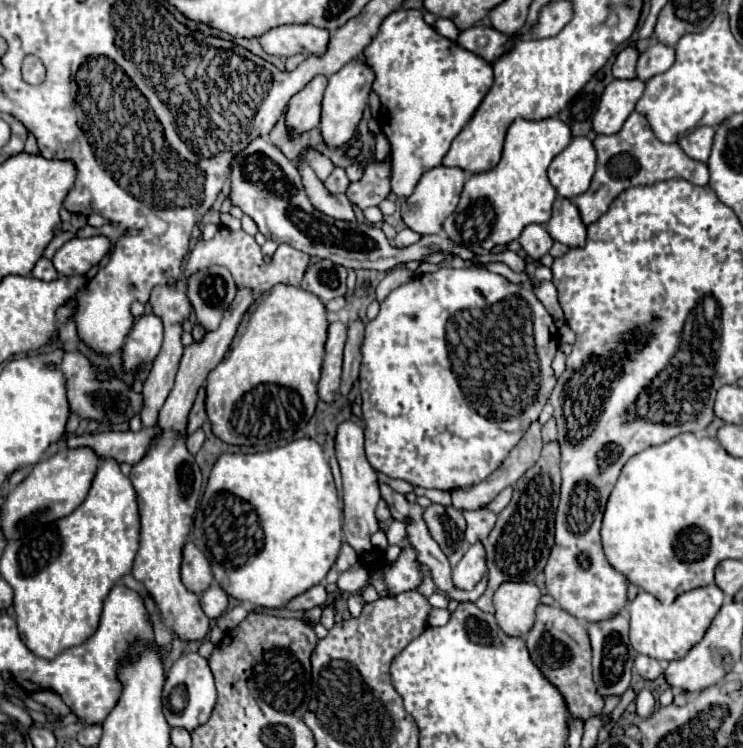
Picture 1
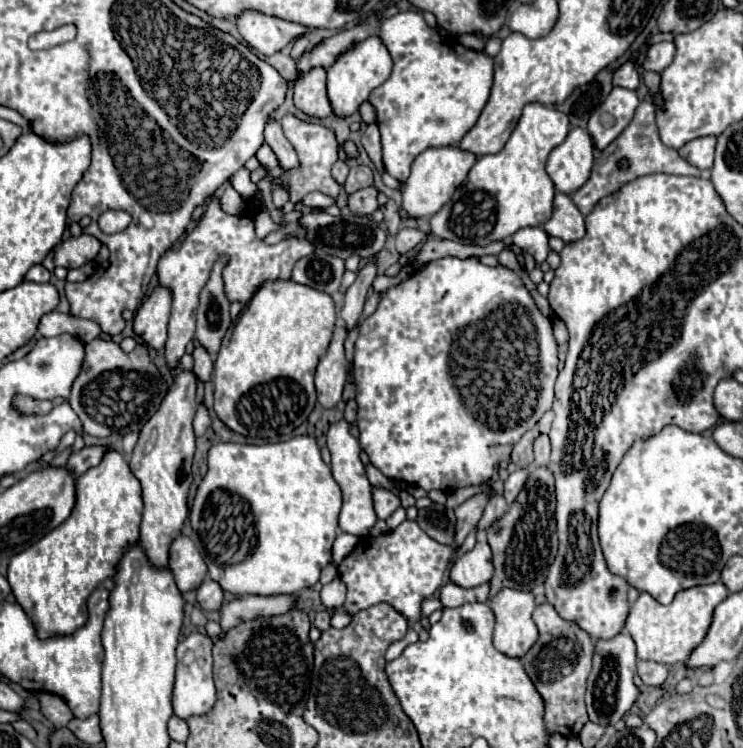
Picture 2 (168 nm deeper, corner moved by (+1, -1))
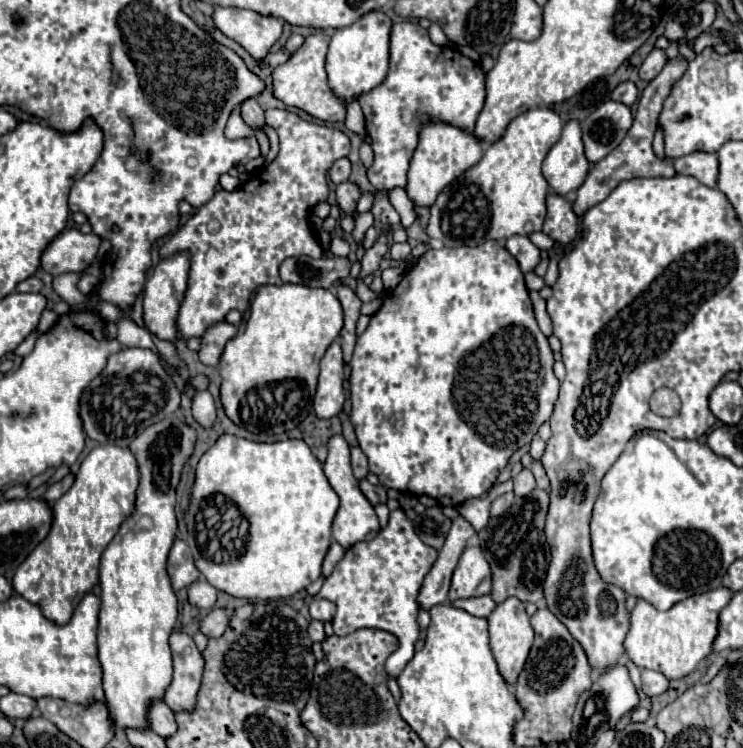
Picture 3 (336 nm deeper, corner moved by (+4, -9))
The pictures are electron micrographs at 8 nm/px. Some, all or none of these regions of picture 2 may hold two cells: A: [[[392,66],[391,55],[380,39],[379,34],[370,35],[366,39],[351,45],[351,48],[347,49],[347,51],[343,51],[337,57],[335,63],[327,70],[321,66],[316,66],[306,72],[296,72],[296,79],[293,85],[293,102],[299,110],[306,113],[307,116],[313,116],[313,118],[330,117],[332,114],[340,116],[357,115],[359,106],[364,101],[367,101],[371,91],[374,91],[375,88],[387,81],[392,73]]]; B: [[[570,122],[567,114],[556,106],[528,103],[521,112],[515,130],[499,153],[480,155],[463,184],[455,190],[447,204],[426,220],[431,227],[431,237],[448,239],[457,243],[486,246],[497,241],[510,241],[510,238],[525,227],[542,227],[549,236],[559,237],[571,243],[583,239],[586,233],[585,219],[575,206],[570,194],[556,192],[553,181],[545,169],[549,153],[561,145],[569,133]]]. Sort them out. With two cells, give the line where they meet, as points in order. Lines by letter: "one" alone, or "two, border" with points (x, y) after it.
A: two, border (326, 70), (326, 93), (333, 113)
B: two, border (555, 191), (552, 198), (551, 216), (542, 225), (543, 227)

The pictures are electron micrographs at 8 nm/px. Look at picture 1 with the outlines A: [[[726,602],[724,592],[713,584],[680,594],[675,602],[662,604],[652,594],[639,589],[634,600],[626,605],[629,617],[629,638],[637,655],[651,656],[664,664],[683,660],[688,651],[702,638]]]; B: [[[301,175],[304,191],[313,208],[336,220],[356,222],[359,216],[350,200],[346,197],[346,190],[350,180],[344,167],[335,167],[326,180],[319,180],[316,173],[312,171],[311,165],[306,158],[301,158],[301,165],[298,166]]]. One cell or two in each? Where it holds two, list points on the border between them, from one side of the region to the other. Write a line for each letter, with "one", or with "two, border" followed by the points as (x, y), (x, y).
A: one
B: two, border (323, 181), (323, 185), (328, 191), (337, 194), (344, 193)

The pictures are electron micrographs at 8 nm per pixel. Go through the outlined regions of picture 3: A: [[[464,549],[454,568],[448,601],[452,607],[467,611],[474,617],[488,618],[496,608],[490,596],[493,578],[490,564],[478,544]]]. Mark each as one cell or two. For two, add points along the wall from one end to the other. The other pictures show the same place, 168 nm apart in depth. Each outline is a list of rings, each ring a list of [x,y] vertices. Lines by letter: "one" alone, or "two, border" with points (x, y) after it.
A: two, border (488, 594), (457, 598), (450, 602)

